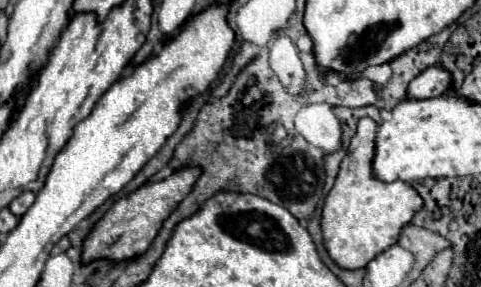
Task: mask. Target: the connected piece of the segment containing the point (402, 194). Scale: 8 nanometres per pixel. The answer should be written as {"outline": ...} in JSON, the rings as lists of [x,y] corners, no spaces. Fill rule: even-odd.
{"outline":[[[361,118],[357,134],[353,136],[347,154],[341,162],[339,174],[331,192],[325,198],[321,210],[321,230],[327,254],[343,270],[365,268],[371,258],[393,246],[405,224],[411,222],[415,212],[423,206],[421,196],[405,182],[381,182],[373,176],[371,160],[375,152],[377,122],[373,118]]]}

